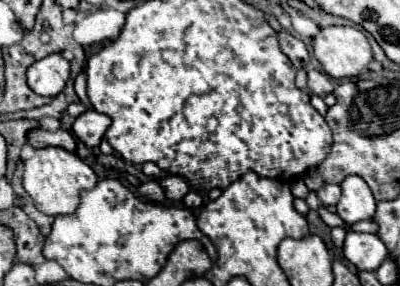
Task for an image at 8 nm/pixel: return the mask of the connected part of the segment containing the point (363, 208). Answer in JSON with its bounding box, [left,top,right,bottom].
[337,175,375,223]

